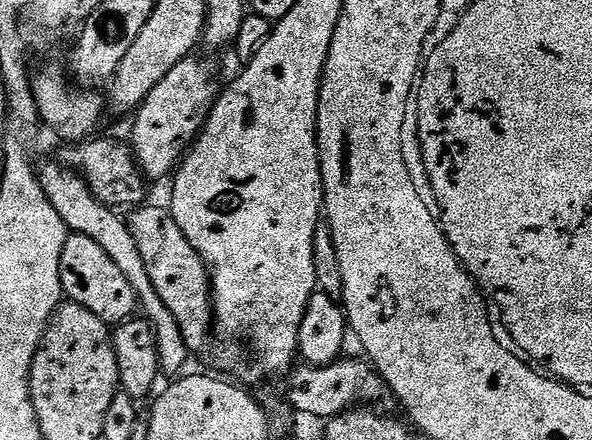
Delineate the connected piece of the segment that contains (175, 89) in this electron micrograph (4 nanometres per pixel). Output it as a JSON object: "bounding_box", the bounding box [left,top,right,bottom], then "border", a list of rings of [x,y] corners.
{"bounding_box":[128,58,216,181],"border":[[[187,58],[172,66],[172,70],[164,74],[162,81],[150,91],[148,98],[144,98],[144,102],[136,109],[136,115],[133,117],[134,133],[128,140],[132,145],[137,165],[147,181],[162,180],[166,175],[167,179],[171,175],[179,163],[180,153],[204,123],[201,115],[199,117],[194,115],[202,111],[205,113],[216,99],[213,70],[204,61],[194,59]]]}

